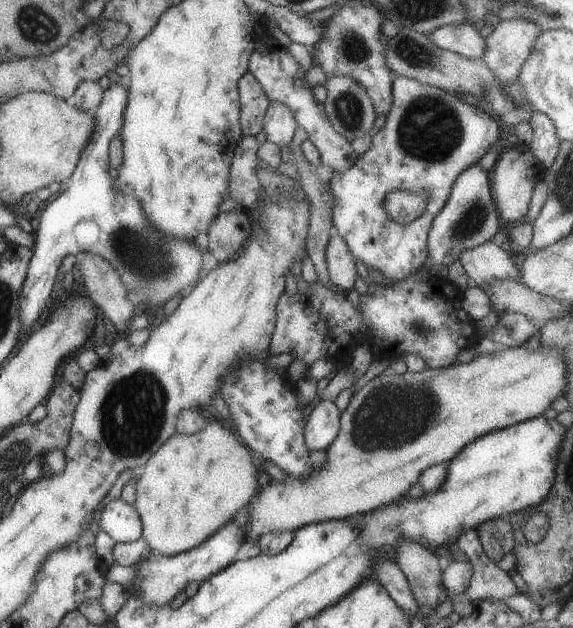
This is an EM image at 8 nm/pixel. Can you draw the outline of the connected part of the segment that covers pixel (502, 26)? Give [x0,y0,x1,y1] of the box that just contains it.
[481,18,545,82]

